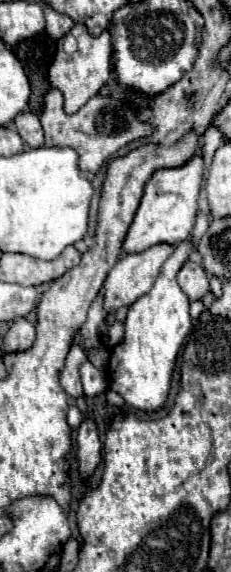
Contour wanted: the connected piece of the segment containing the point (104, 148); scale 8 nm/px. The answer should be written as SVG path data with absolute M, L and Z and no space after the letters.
M52 88L44 98L44 110L42 110L40 122L46 134L46 146L70 146L78 150L80 168L82 172L88 172L88 174L96 174L102 168L102 164L128 142L138 140L142 136L150 136L154 132L154 128L148 122L142 122L138 118L136 108L132 106L128 108L114 96L96 94L78 112L66 114L64 96L56 88Z

